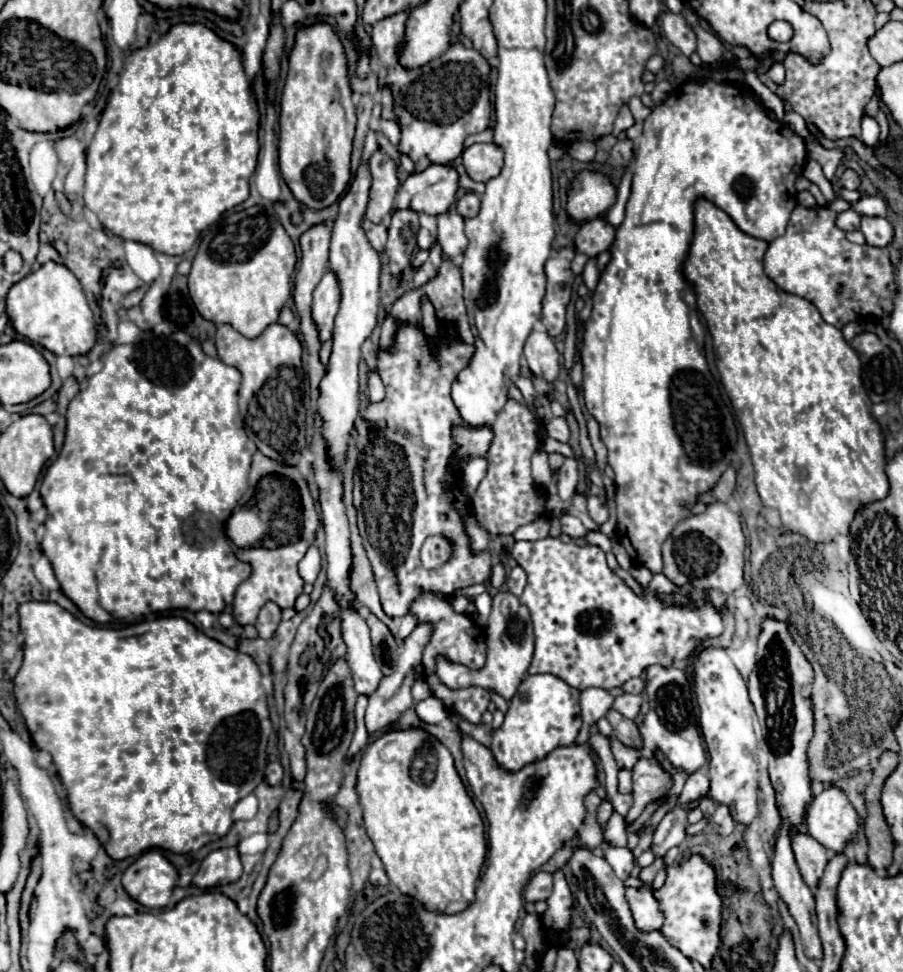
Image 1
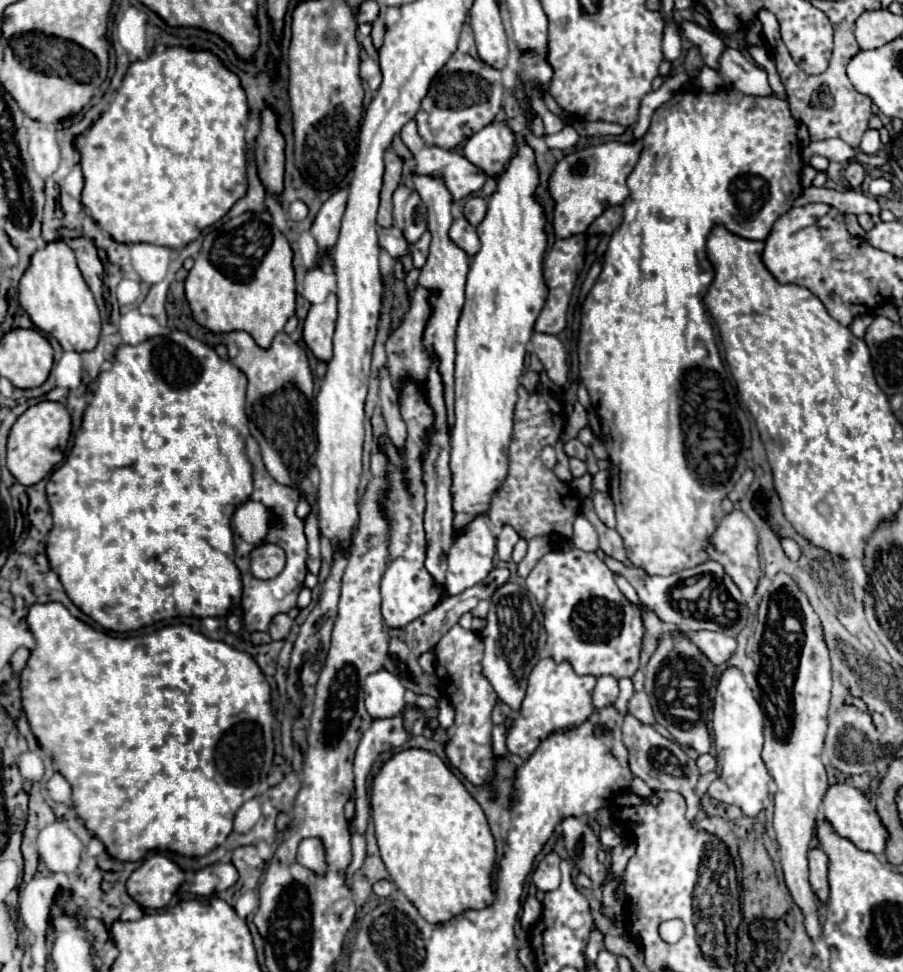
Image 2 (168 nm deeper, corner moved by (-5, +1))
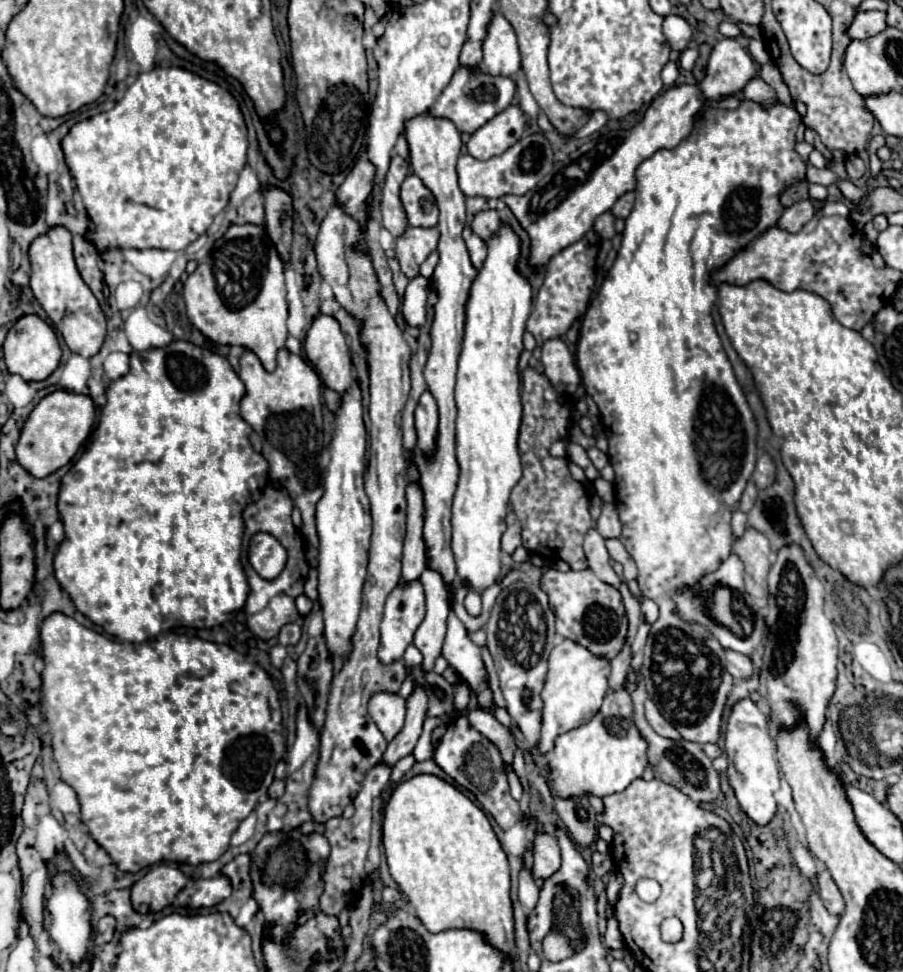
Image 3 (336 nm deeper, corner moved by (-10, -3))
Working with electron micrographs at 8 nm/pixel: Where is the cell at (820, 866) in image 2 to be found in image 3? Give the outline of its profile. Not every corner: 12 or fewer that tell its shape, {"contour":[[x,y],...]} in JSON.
{"contour":[[826,868],[818,874],[820,898],[834,916],[844,912],[844,898]]}

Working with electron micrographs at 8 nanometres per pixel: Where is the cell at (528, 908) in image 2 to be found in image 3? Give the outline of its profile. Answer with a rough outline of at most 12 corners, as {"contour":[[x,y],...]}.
{"contour":[[520,870],[518,898],[532,910],[540,888],[534,884],[530,870]]}

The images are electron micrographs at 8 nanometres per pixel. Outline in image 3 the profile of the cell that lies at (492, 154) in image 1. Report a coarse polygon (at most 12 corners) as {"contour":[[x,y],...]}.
{"contour":[[512,104],[470,136],[468,154],[490,160],[520,138],[526,120]]}

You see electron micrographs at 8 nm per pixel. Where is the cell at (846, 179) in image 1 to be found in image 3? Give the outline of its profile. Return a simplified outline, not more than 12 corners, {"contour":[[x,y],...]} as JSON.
{"contour":[[848,154],[844,164],[850,180],[866,172],[866,164],[858,154]]}

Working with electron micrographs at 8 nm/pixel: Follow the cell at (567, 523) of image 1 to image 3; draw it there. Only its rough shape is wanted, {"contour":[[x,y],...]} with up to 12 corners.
{"contour":[[590,530],[584,554],[590,570],[606,584],[618,588],[622,578],[610,566],[604,538]]}

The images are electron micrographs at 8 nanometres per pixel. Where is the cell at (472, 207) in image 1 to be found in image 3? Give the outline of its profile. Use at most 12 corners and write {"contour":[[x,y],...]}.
{"contour":[[496,210],[476,214],[472,230],[490,240],[500,228]]}

